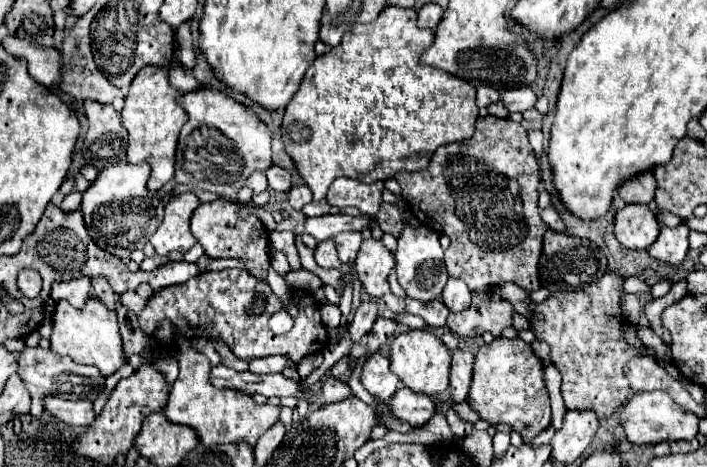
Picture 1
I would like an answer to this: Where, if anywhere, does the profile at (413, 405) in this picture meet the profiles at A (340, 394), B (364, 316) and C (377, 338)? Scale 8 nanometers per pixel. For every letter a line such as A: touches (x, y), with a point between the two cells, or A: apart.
A: apart
B: apart
C: apart

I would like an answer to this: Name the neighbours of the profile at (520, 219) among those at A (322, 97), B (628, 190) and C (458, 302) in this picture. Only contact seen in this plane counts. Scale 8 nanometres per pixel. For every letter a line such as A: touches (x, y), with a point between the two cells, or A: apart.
A: touches (437, 148)
B: apart
C: touches (463, 282)

